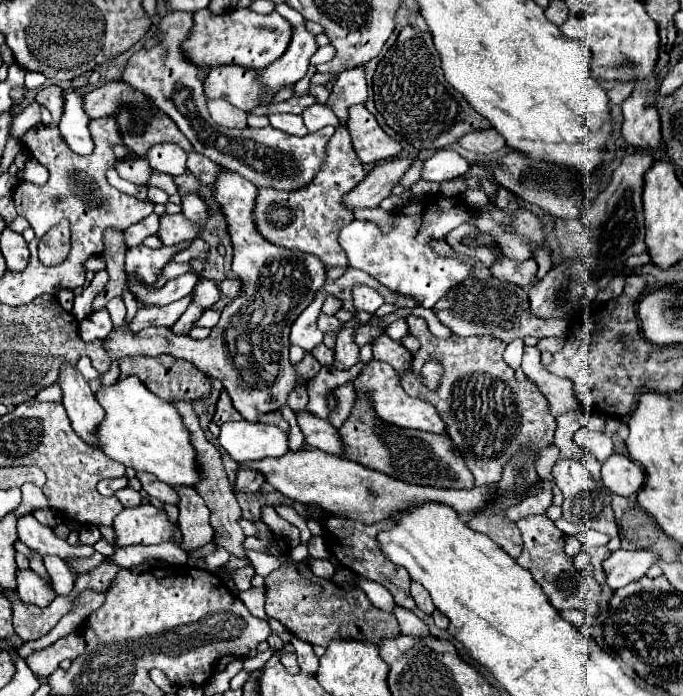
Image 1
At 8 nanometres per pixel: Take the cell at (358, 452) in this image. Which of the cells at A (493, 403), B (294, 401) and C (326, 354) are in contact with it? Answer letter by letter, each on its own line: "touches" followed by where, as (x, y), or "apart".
A: touches (462, 457)
B: apart
C: apart

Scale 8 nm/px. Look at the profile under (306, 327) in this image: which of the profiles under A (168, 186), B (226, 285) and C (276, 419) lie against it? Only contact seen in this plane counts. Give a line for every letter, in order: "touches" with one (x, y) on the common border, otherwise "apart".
A: apart
B: apart
C: apart

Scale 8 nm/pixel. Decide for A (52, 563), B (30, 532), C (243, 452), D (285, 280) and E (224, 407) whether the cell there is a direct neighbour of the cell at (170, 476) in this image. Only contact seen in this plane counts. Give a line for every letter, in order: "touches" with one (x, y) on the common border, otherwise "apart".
A: apart
B: apart
C: apart
D: touches (108, 384)
E: apart

